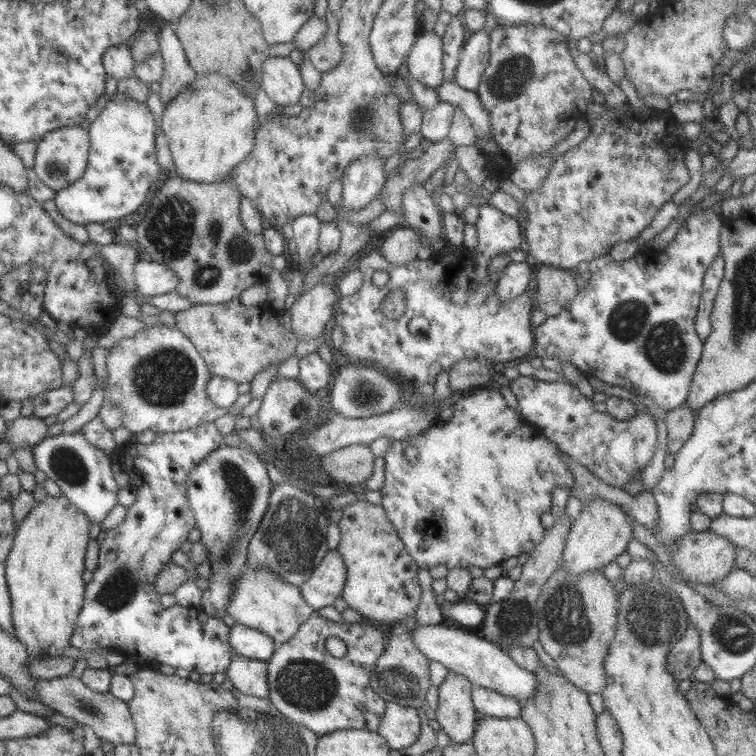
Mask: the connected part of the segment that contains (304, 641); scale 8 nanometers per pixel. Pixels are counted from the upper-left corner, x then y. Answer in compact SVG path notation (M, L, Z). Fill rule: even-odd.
M316 612L310 615L306 622L303 622L296 631L296 634L289 641L276 644L275 649L268 663L267 681L269 686L269 702L298 725L306 726L311 732L318 736L333 733L335 730L369 730L377 732L379 729L387 702L378 694L374 693L370 686L370 677L378 657L384 652L383 627L375 623L347 623L346 621L334 622L322 618ZM336 636L341 638L346 646L347 653L341 658L336 658L326 649L326 638Z

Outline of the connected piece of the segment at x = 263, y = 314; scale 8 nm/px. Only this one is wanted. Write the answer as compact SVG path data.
M240 297L218 304L194 305L175 312L176 327L198 349L213 376L251 382L269 364L285 362L294 355L298 338L281 325L282 312L276 311L268 301L254 307L245 307Z

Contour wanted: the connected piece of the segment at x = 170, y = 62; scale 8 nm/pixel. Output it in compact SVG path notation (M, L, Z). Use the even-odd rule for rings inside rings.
M176 22L167 23L160 31L160 52L164 59L164 73L161 79L160 98L164 108L175 96L197 78L196 71L189 65L183 44L175 33Z

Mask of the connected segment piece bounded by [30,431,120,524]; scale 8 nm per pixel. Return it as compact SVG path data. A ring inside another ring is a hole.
M80 431L45 437L30 450L38 470L60 487L62 495L86 513L92 523L102 524L108 512L118 504L120 490L113 474L111 458L87 442Z

